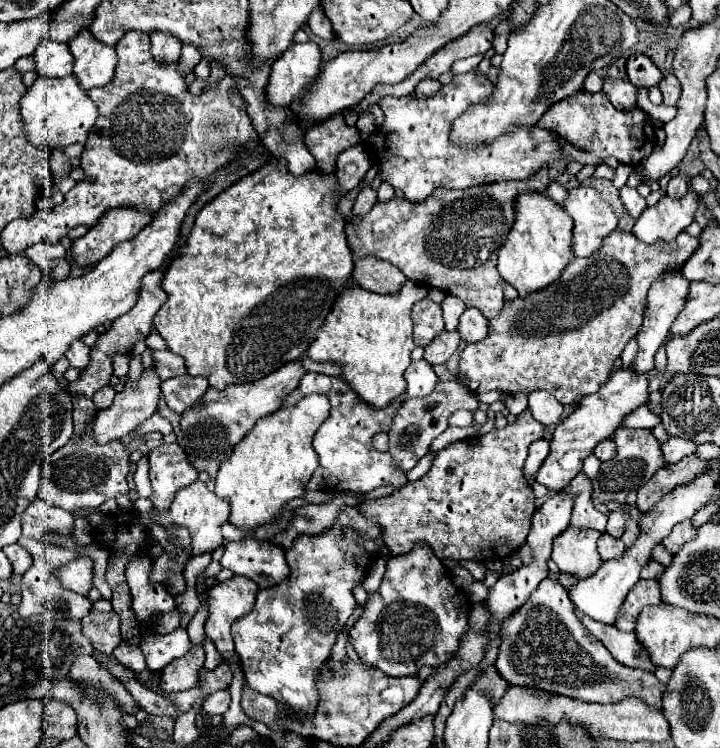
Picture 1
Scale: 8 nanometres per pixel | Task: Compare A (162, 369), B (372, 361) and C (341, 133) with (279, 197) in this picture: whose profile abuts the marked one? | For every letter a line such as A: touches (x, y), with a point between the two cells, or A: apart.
A: touches (180, 356)
B: touches (325, 318)
C: touches (325, 173)

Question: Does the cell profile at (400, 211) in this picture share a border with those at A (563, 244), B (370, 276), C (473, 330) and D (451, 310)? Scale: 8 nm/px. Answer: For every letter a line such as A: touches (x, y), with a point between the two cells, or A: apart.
A: touches (511, 227)
B: touches (385, 261)
C: touches (479, 311)
D: touches (459, 299)

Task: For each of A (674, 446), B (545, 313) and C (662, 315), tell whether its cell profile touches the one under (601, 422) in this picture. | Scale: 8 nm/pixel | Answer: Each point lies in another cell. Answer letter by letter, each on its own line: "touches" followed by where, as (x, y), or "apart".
A: apart
B: touches (596, 391)
C: touches (635, 372)

